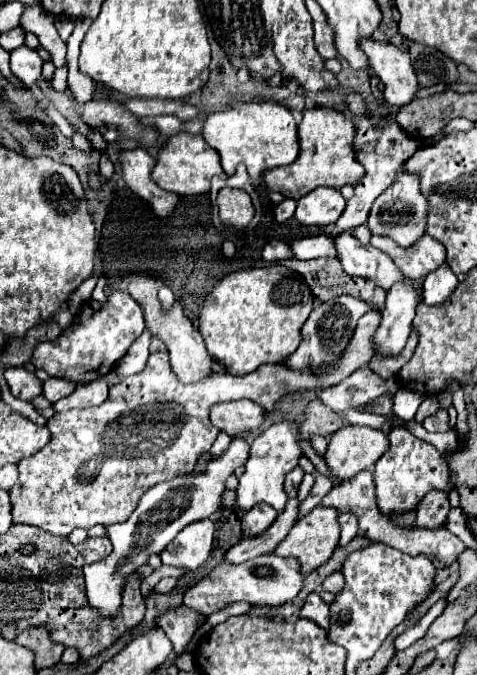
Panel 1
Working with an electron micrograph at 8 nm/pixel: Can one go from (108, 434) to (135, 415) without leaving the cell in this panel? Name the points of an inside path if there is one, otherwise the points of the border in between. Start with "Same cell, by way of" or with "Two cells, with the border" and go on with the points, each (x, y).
Same cell, by way of (123, 427)

